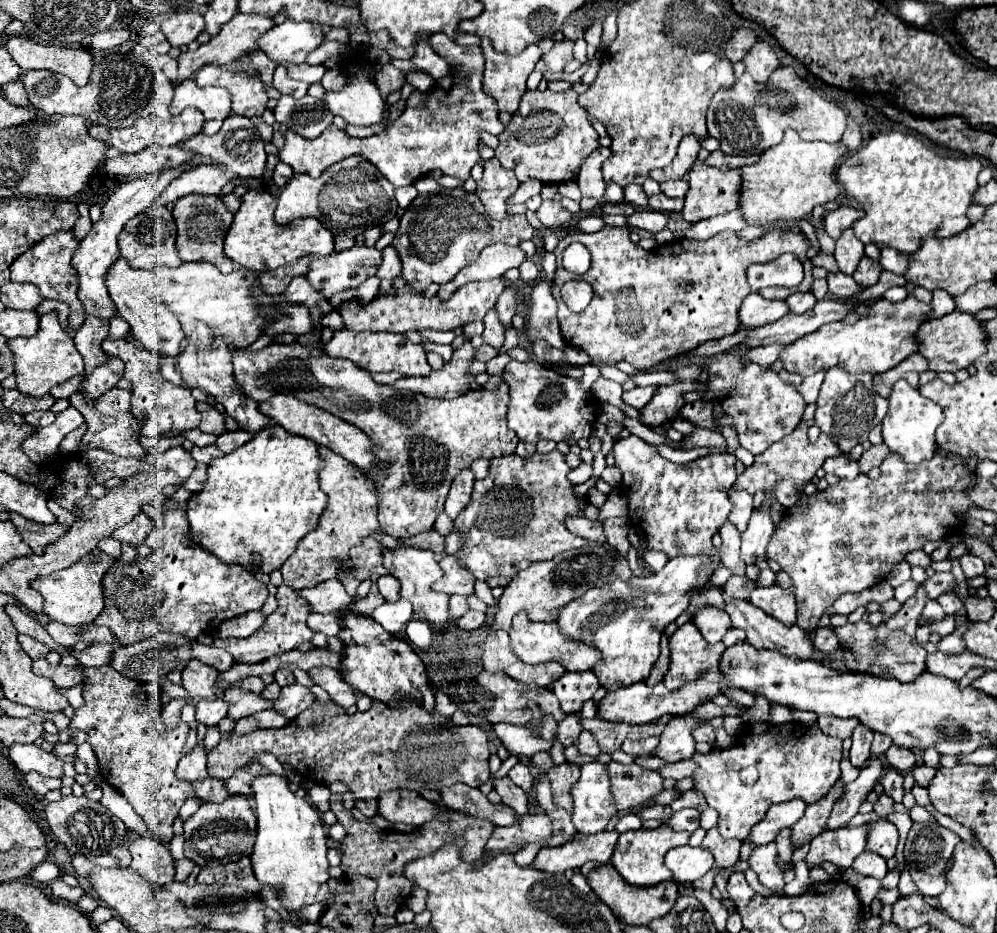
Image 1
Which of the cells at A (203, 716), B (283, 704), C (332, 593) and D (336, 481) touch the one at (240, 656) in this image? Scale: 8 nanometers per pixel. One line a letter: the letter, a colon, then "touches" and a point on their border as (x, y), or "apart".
A: apart
B: apart
C: touches (304, 601)
D: touches (290, 587)

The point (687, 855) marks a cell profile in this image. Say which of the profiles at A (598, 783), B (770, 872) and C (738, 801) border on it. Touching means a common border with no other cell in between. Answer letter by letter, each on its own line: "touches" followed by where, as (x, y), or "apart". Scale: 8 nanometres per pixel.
A: apart
B: apart
C: apart

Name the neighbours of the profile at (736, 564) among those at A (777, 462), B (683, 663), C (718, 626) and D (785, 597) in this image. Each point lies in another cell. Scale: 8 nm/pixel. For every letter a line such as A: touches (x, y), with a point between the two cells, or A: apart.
A: apart
B: apart
C: apart
D: apart

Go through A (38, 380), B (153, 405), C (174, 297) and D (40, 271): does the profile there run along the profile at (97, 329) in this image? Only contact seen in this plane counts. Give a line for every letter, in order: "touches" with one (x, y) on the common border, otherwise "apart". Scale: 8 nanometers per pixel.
A: touches (79, 353)
B: touches (102, 348)
C: apart
D: touches (80, 327)

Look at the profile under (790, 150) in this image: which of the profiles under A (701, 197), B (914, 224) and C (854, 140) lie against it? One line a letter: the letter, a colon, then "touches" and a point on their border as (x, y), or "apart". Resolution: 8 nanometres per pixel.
A: touches (738, 198)
B: touches (837, 175)
C: touches (844, 146)

